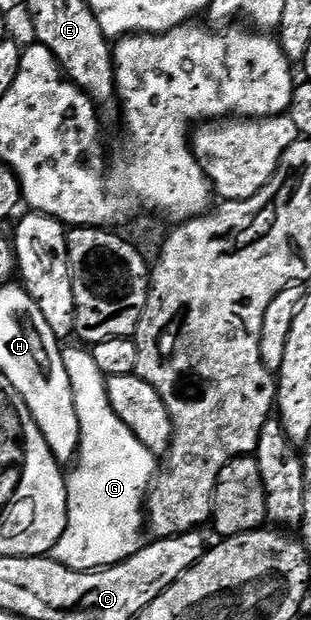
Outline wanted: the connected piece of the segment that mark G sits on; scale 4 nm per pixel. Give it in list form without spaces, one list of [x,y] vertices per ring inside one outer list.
[[[66,347],[62,351],[74,388],[82,439],[76,454],[78,466],[66,477],[64,535],[60,535],[52,556],[69,569],[106,569],[143,547],[144,506],[156,476],[156,457],[112,411],[106,398],[106,378],[96,367],[93,352],[82,349]]]

